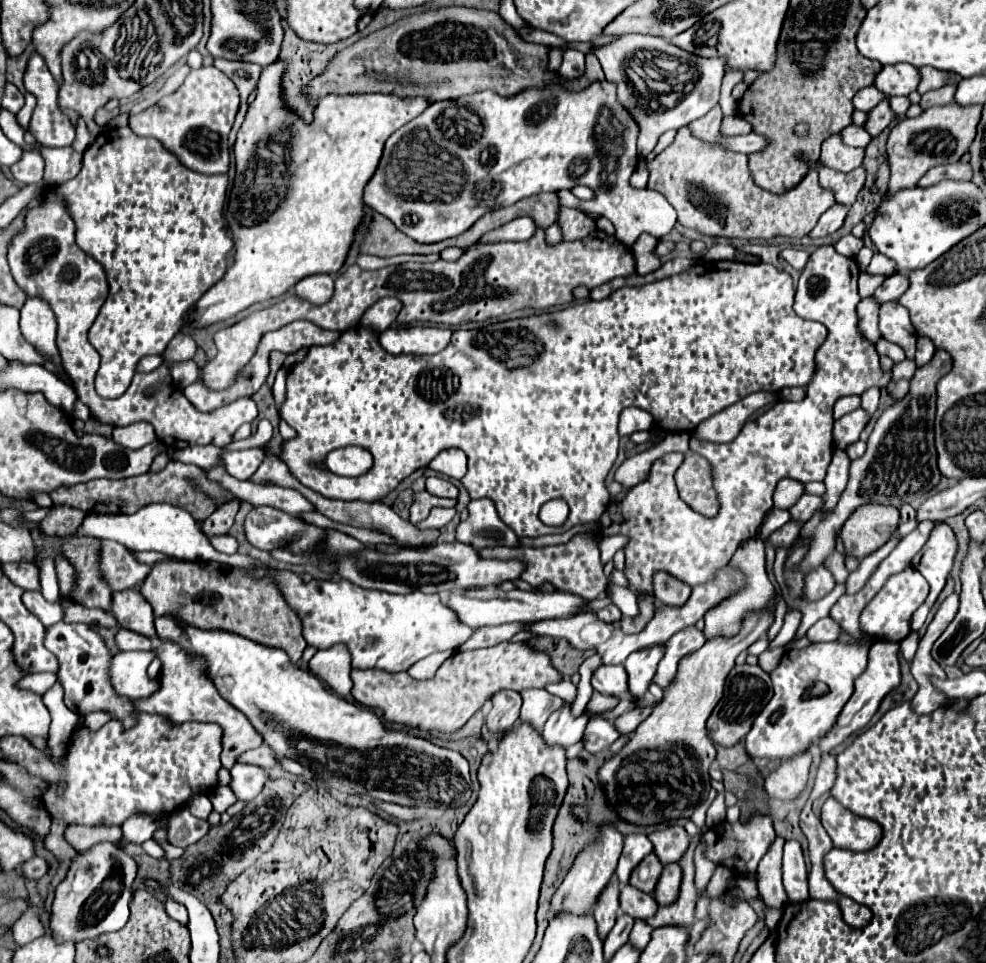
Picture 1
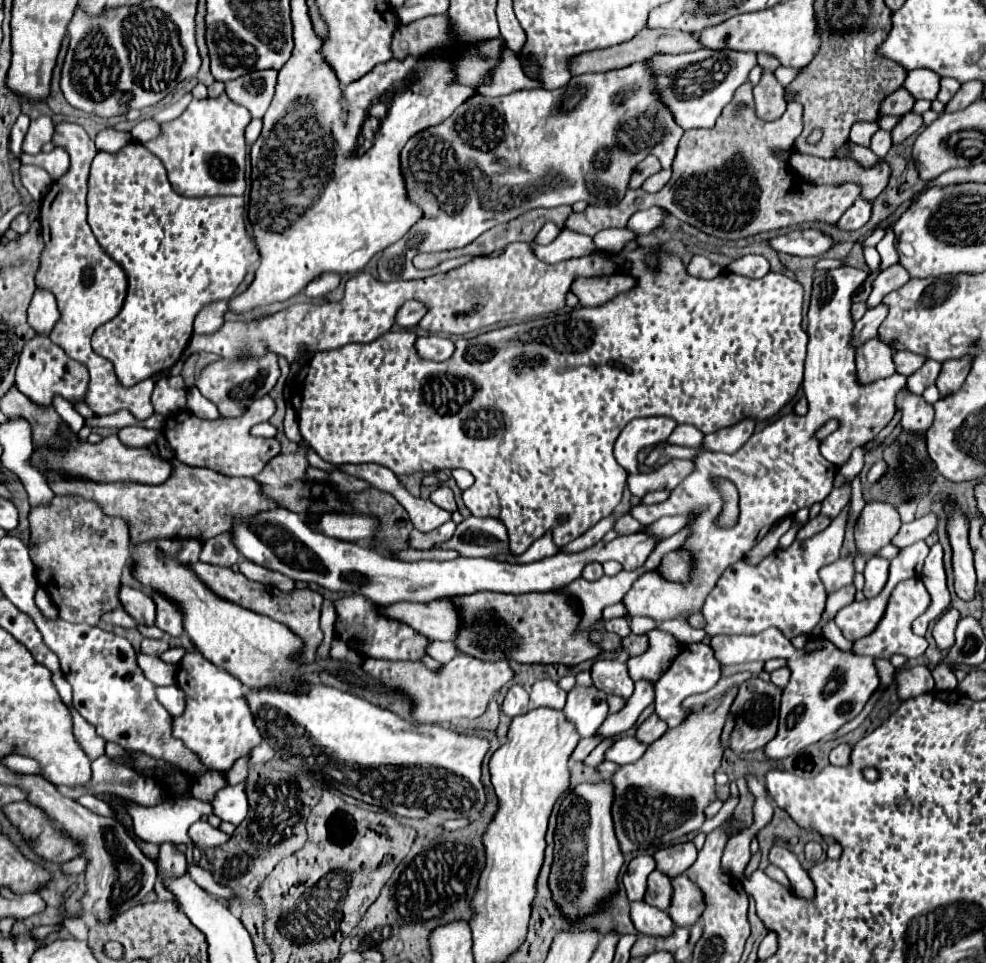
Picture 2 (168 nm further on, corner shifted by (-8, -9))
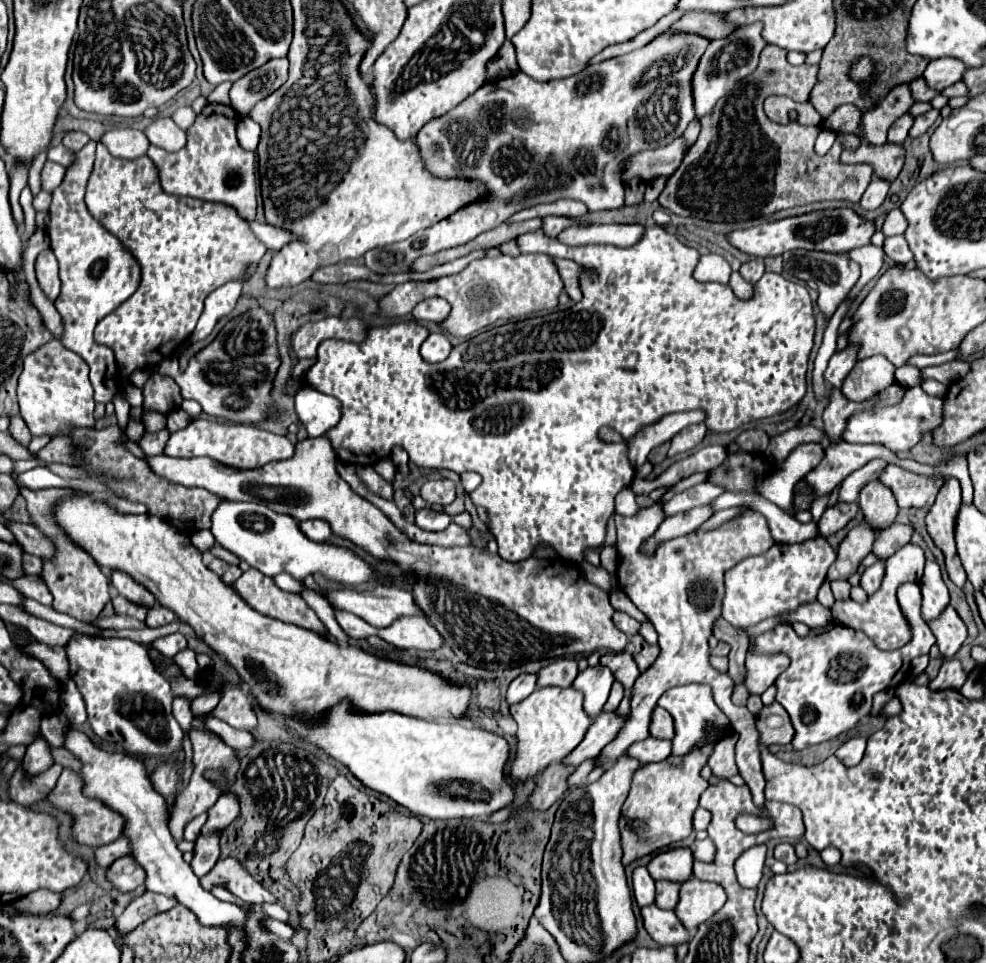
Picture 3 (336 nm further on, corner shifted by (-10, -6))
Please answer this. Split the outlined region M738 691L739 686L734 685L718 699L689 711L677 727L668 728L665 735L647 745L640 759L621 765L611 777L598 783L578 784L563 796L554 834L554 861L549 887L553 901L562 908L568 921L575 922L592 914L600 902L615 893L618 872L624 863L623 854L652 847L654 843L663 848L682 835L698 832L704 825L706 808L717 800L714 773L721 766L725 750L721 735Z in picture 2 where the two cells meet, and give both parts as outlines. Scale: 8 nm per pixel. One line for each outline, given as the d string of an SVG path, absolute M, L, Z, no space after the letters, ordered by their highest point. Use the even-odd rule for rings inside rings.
M734 685L731 689L722 693L718 699L689 711L677 727L668 728L665 735L656 739L655 743L647 745L646 752L642 754L640 759L627 765L621 765L609 777L615 794L611 810L613 824L623 854L652 847L654 843L663 848L663 846L669 845L674 839L682 837L682 835L698 832L700 827L704 825L704 821L707 820L706 808L717 800L716 789L714 789L717 785L714 782L714 773L721 766L722 754L725 750L721 743L721 735L738 691L739 686Z
M609 778L598 783L581 783L563 796L557 819L556 833L554 834L554 856L549 875L549 887L553 901L562 908L563 915L568 921L577 921L583 916L592 914L597 905L609 898L617 890L617 877L620 867L623 866L623 852L615 835L612 817L614 787Z

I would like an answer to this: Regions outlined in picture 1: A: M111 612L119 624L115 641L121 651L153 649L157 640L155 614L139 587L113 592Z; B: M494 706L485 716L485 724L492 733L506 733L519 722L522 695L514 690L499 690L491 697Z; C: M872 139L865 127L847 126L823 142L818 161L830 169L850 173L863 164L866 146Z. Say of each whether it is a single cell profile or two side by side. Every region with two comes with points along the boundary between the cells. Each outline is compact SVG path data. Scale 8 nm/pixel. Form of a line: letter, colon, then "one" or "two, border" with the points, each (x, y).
A: two, border (119, 627), (125, 627), (144, 634), (154, 641)
B: one
C: two, border (841, 133), (842, 139), (848, 145), (864, 149)

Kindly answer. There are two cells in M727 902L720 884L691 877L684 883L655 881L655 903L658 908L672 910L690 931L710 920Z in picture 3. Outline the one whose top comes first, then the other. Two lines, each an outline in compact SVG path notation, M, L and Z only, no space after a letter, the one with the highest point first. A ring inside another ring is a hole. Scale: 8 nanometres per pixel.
M691 877L681 883L679 901L674 912L690 931L710 920L727 902L726 891L720 884Z
M668 880L655 881L655 903L664 910L676 909L679 901L681 883Z

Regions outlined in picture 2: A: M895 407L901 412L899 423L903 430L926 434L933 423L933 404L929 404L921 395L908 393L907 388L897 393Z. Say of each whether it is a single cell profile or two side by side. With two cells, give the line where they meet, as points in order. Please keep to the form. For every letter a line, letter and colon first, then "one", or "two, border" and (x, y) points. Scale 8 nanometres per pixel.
A: one

